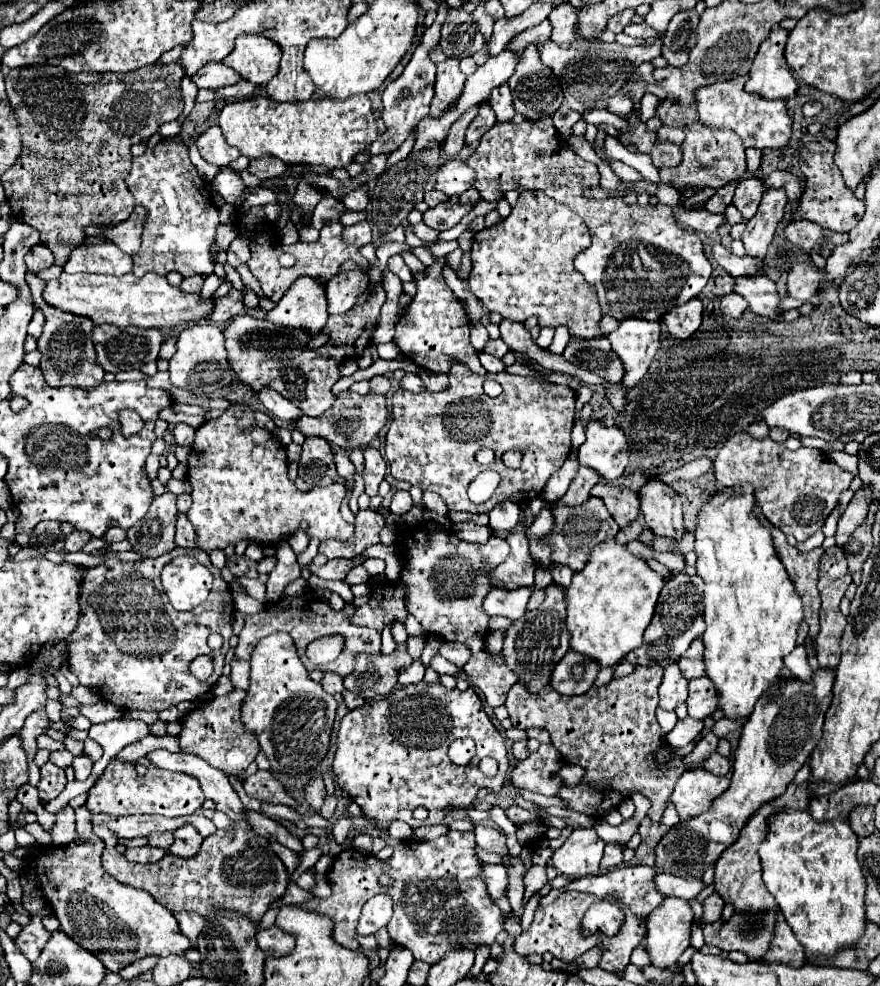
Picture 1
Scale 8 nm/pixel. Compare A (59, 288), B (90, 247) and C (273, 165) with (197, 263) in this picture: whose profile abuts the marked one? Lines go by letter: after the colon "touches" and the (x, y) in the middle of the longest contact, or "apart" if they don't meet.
A: touches (147, 273)
B: touches (132, 263)
C: apart

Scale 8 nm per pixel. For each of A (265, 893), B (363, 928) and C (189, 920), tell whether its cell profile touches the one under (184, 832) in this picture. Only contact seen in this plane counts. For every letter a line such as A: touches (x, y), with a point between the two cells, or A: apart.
A: touches (188, 858)
B: apart
C: apart

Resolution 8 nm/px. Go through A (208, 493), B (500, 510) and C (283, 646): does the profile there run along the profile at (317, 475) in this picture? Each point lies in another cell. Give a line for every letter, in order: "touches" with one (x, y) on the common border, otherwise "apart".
A: touches (323, 486)
B: apart
C: apart

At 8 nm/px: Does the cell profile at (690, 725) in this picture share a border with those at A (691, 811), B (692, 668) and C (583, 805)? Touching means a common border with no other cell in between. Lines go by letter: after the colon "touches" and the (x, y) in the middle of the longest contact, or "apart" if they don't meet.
A: apart
B: apart
C: touches (668, 742)

